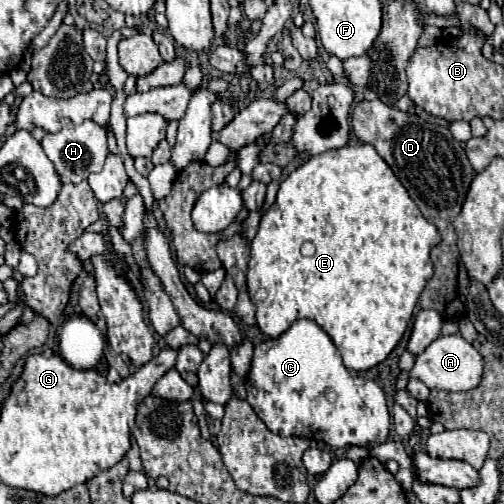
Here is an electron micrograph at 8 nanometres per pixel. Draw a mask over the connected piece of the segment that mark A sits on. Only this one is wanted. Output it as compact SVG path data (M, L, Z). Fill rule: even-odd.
M457 332L453 336L439 336L433 340L423 354L415 358L415 366L411 368L411 378L421 380L427 384L431 390L453 390L453 392L463 392L471 390L481 382L483 374L483 358L481 354Z

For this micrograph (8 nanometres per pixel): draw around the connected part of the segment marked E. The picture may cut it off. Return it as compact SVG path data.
M355 144L355 146L343 146L343 148L335 148L335 150L327 150L323 154L311 156L307 162L303 162L301 166L297 166L279 186L277 192L277 200L275 204L261 216L261 224L259 224L259 232L251 242L251 252L249 252L249 272L247 272L247 286L249 286L249 296L257 308L257 326L261 328L263 334L277 338L281 336L295 320L301 318L309 318L315 320L333 340L333 344L337 346L337 350L341 352L343 364L349 370L361 372L361 370L369 370L375 364L383 362L389 352L397 346L397 342L401 340L403 332L407 330L407 324L413 316L415 304L425 288L425 284L431 280L433 276L433 264L431 264L431 248L437 246L441 242L441 234L439 230L427 222L421 214L421 210L417 208L417 204L411 200L411 196L407 194L405 186L399 182L399 178L393 174L393 170L387 166L387 162L377 154L377 150L371 144Z

